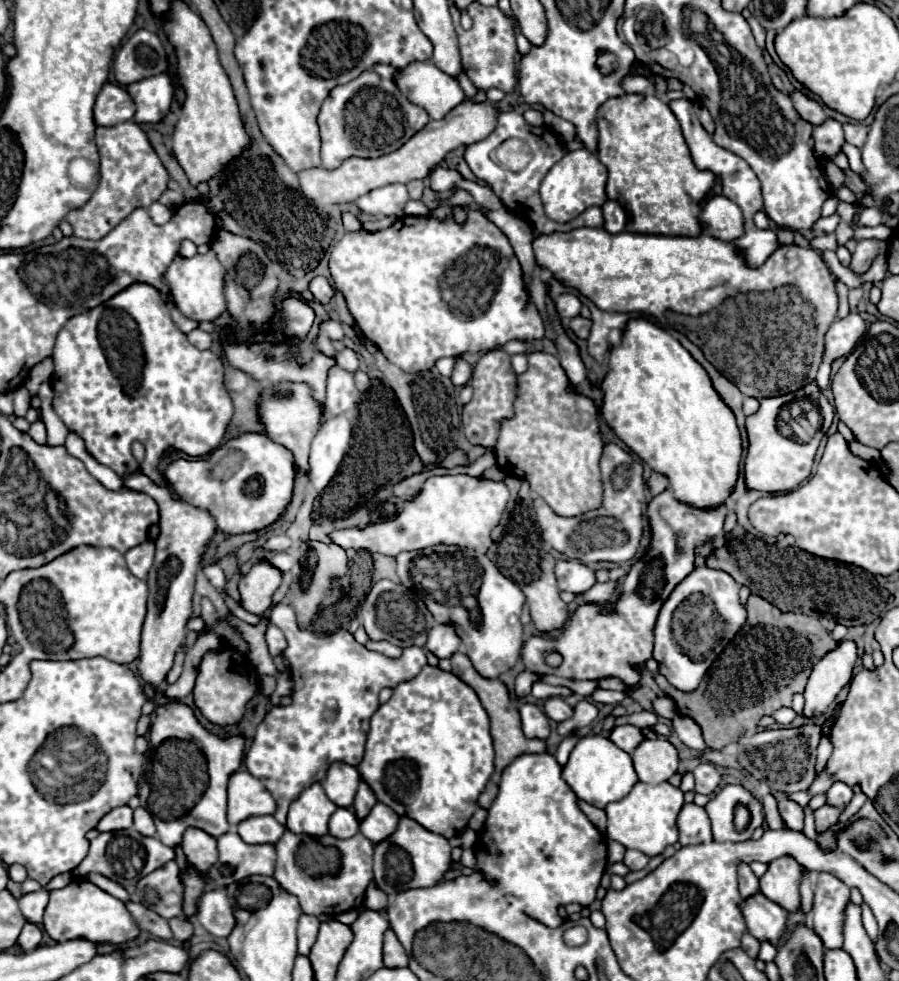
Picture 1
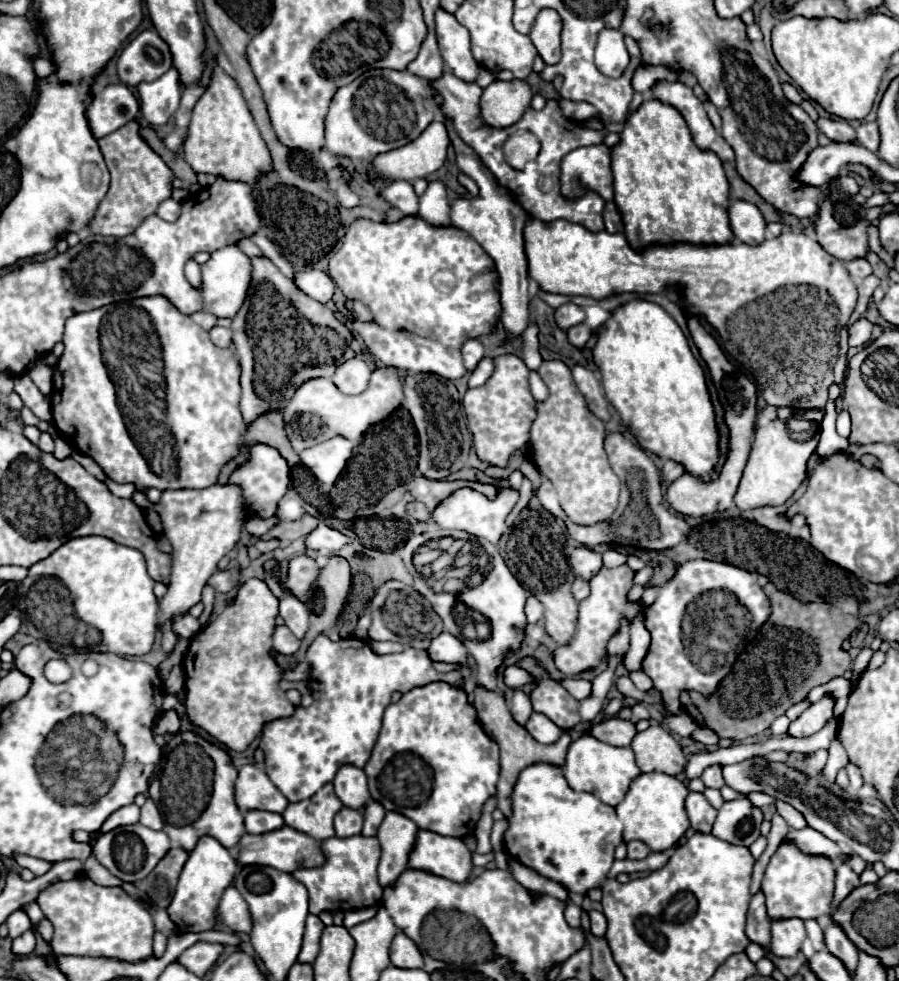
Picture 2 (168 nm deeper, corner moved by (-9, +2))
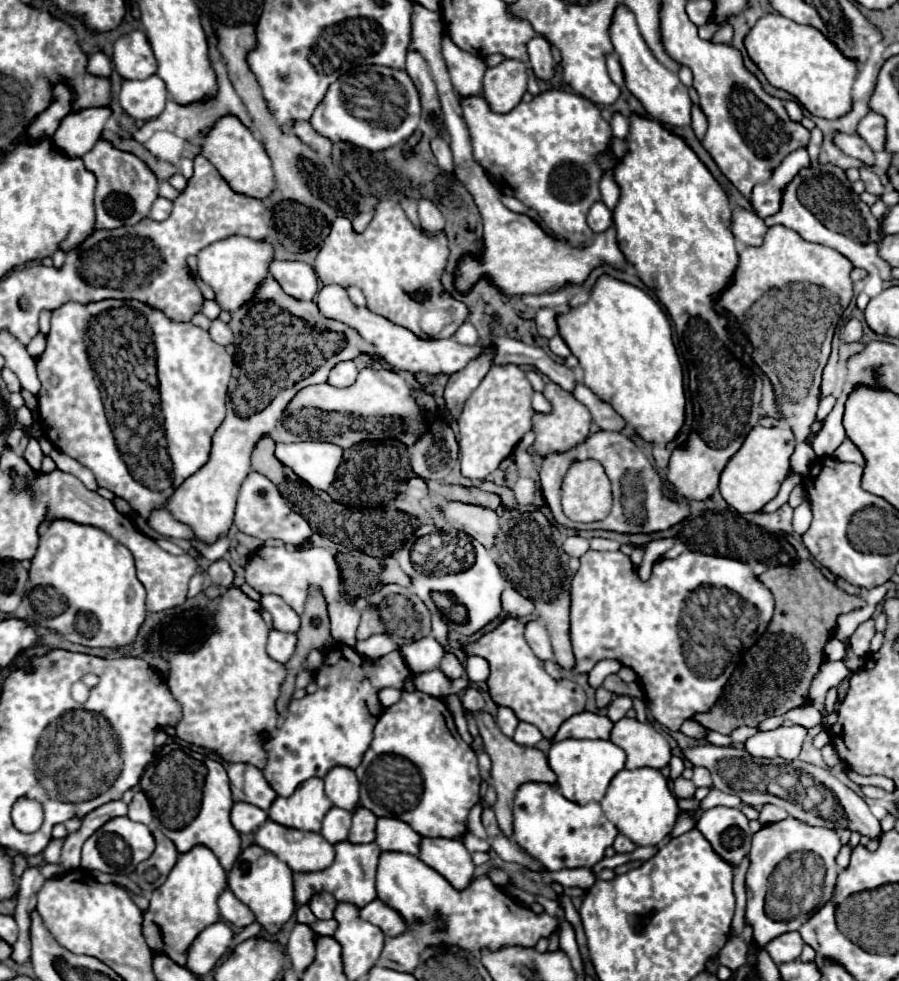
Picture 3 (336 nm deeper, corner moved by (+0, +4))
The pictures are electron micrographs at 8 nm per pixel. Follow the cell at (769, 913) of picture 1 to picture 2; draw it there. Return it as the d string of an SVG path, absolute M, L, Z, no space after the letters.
M771 920L771 946L773 956L795 956L805 940L803 920Z

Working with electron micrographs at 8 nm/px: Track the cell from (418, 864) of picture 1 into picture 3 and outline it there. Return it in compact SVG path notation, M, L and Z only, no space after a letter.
M424 838L420 860L440 872L456 890L464 890L474 880L474 862L466 846L458 840Z

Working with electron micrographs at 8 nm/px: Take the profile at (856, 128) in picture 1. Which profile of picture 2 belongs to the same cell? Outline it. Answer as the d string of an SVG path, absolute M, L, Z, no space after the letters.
M861 122L861 126L857 128L857 142L861 146L865 146L871 152L877 152L879 148L879 130L877 130L877 122Z

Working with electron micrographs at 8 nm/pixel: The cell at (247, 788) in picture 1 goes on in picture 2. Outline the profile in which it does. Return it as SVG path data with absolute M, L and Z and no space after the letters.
M243 766L235 782L235 802L241 812L269 810L281 814L287 808L287 798L275 788L269 776L257 766Z

